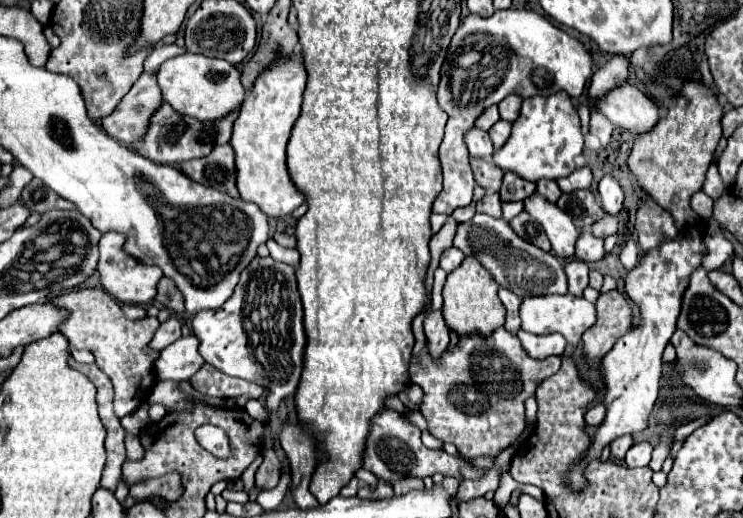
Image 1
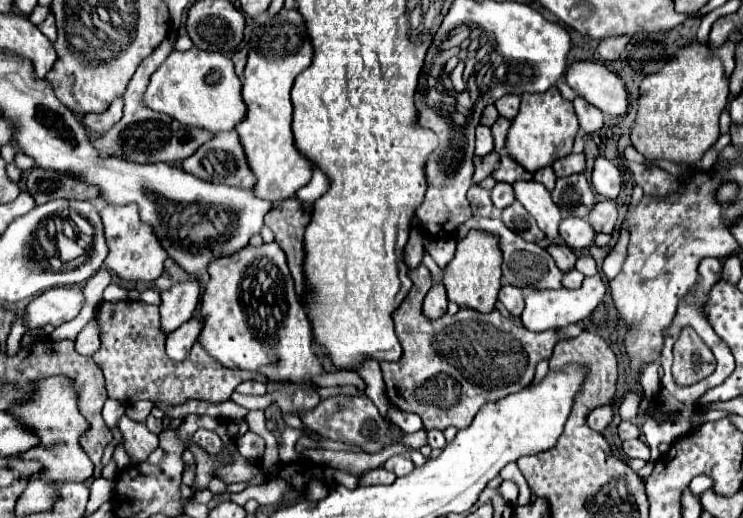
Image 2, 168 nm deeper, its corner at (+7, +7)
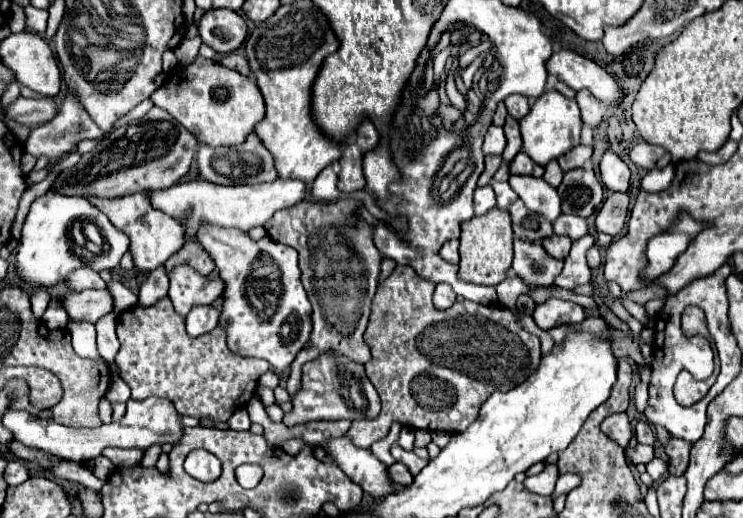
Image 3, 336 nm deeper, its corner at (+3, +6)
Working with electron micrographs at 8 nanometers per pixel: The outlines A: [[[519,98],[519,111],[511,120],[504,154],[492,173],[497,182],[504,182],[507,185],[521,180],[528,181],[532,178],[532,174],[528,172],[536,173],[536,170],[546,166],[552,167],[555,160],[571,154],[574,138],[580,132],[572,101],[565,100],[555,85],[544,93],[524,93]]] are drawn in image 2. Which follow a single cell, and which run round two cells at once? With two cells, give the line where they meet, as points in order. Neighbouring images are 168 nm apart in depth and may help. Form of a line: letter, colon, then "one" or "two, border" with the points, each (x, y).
A: two, border (504, 153), (508, 153), (528, 171)

